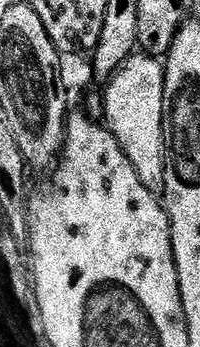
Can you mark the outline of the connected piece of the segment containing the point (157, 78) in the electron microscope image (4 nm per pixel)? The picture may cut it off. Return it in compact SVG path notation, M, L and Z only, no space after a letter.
M132 55L113 77L105 82L106 93L102 97L104 124L110 134L120 143L128 163L136 171L140 183L156 195L165 194L164 171L166 170L166 140L162 130L164 115L164 75L163 62L149 55Z

